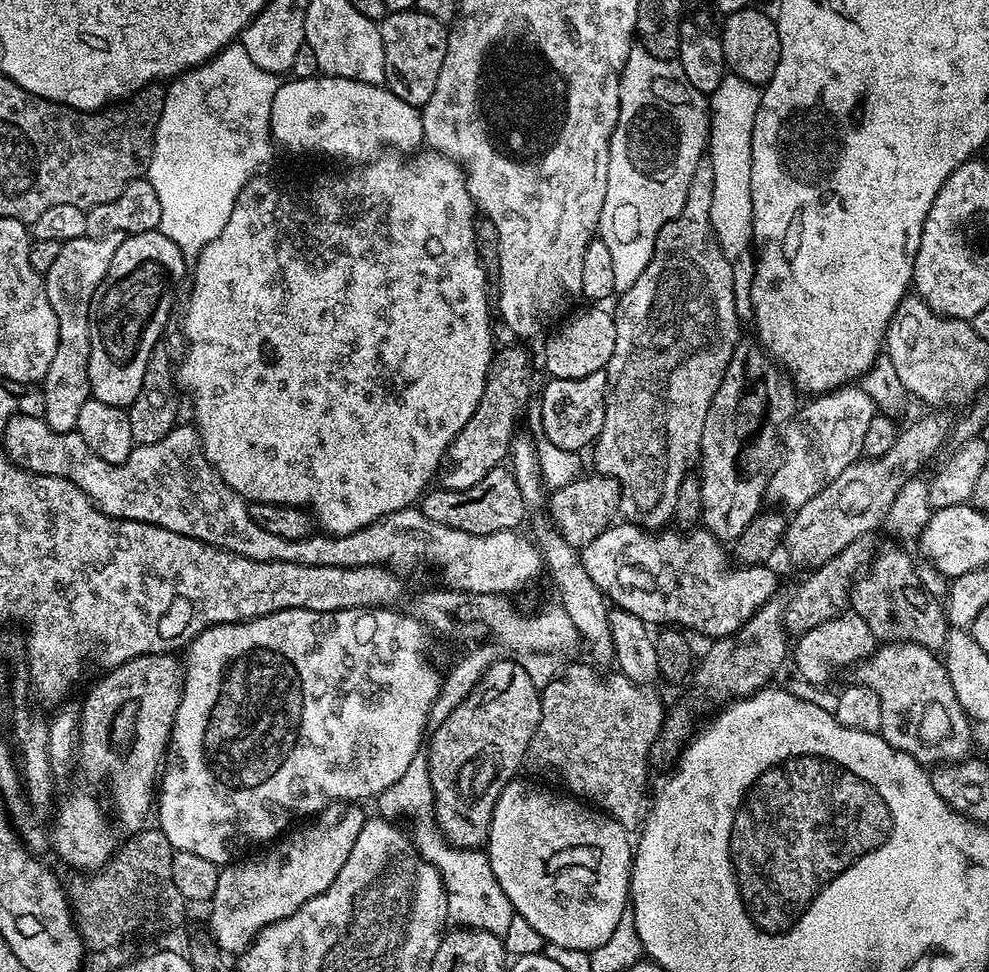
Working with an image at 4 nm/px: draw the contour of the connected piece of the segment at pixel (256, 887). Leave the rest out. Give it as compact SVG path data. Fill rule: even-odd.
M356 802L328 804L307 822L296 826L301 828L293 827L283 838L265 847L261 851L265 851L261 856L249 855L247 858L237 859L220 868L218 888L214 890L210 901L212 913L208 916L208 928L212 931L211 939L218 945L221 952L225 954L243 952L261 928L294 914L294 910L298 910L310 898L322 894L322 890L332 885L334 878L338 878L338 870L346 866L346 858L350 858L350 850L354 850L354 842L358 842L358 834L362 834L366 813L360 808L363 807Z

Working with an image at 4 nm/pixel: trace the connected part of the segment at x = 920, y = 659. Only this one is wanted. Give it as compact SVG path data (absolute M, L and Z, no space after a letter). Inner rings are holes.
M881 643L871 656L851 669L850 675L855 683L865 684L867 688L874 690L874 694L878 694L882 702L882 729L889 737L896 736L894 747L899 752L910 754L925 766L959 762L971 753L968 751L972 748L973 721L959 705L945 661L933 649L915 643Z

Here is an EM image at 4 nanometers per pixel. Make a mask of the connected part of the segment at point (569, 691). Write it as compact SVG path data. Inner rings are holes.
M591 663L588 664L568 664L559 669L553 676L551 682L545 686L540 693L540 721L534 730L534 738L528 744L528 749L524 755L523 767L529 768L532 772L541 772L547 783L552 786L559 786L565 793L579 798L589 805L595 806L599 811L609 815L624 828L629 830L635 829L642 820L642 808L640 812L640 803L644 800L644 783L648 780L648 760L652 756L652 746L660 736L660 730L664 726L666 707L656 696L651 696L649 689L642 684L635 684L626 678L619 670L613 671L613 676L599 676L595 672L597 669Z

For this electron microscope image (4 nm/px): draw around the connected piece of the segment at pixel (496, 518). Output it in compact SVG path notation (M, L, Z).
M504 466L490 470L490 474L482 478L482 482L474 482L474 486L466 486L466 490L436 487L425 491L420 497L418 501L420 512L426 514L430 522L450 526L454 530L466 530L466 534L485 536L495 532L511 532L521 527L519 524L526 515L518 482L514 482L514 474Z

